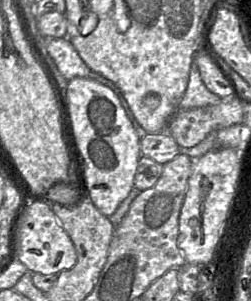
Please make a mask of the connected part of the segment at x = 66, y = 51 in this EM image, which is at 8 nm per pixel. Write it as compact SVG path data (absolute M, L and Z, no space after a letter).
M68 38L52 39L47 44L46 50L53 59L58 71L68 81L75 77L89 78L110 88L117 95L127 117L131 121L140 139L148 134L136 120L120 89L109 79L92 71L81 59Z

